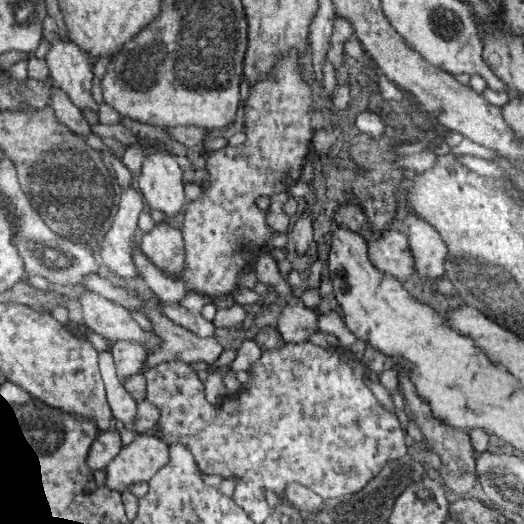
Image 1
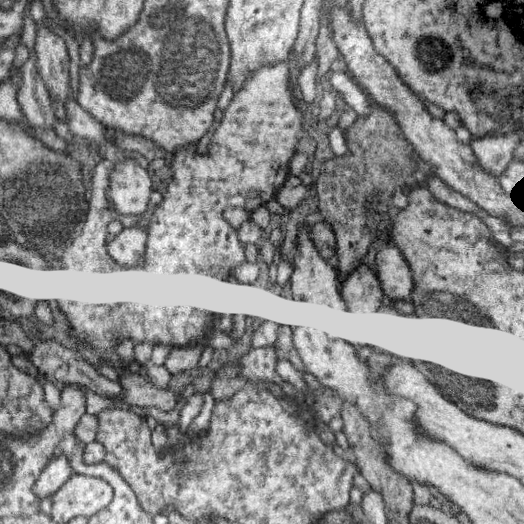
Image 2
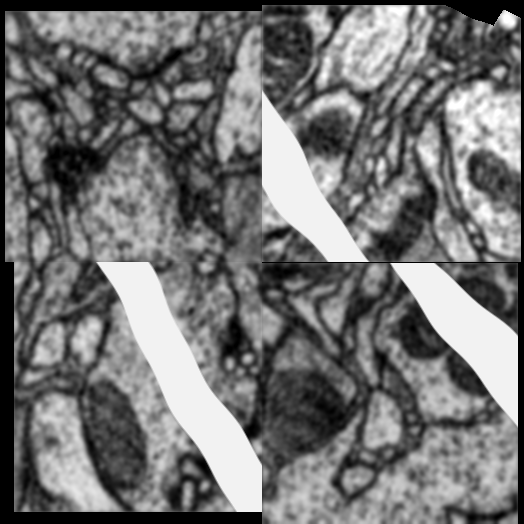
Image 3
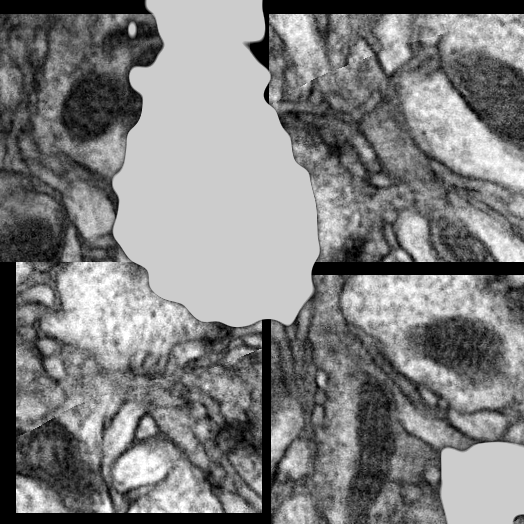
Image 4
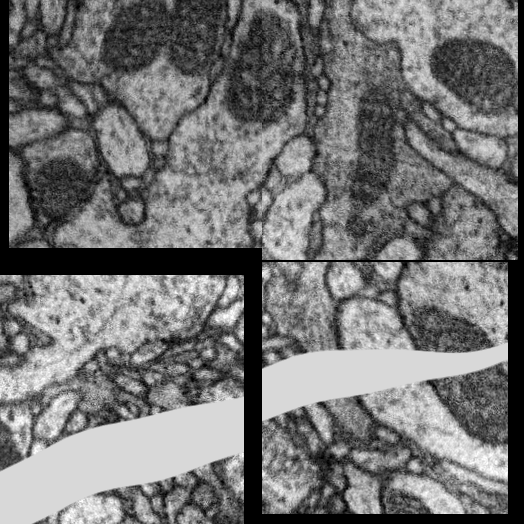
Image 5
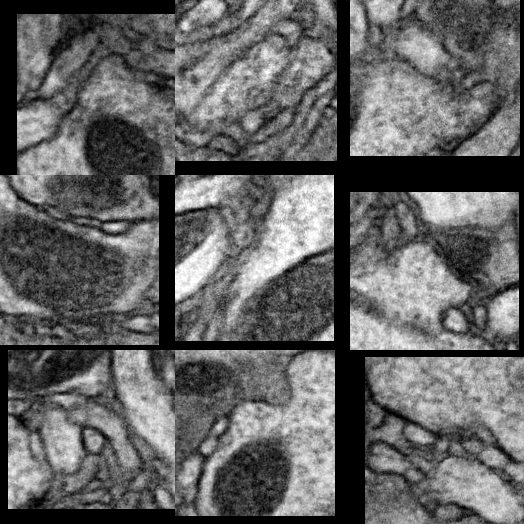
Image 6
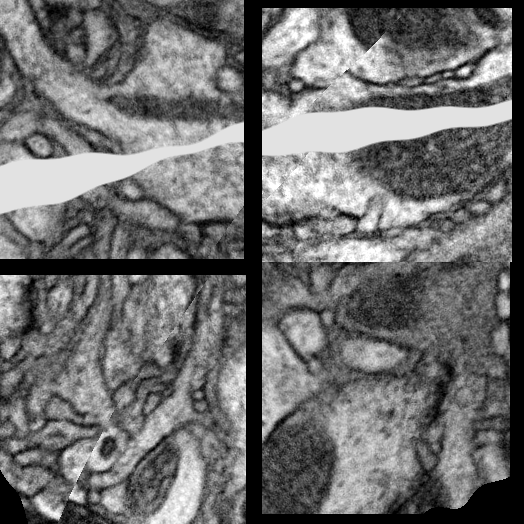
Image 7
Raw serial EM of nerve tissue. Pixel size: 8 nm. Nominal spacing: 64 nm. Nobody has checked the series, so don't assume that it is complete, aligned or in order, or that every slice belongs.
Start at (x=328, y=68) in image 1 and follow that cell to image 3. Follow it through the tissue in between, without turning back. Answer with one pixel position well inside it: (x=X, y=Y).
(x=378, y=127)

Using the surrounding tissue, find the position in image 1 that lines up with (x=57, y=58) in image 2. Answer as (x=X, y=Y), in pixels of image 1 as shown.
(x=76, y=61)

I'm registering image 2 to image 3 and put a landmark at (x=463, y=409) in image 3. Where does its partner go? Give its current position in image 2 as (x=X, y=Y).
(x=193, y=124)

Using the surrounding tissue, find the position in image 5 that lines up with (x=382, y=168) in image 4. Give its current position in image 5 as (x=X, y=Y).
(x=337, y=437)

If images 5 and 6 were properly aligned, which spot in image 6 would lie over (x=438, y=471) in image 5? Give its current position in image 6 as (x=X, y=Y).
(x=223, y=266)

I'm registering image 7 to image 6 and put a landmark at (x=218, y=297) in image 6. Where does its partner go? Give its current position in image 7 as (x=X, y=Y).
(x=217, y=512)

